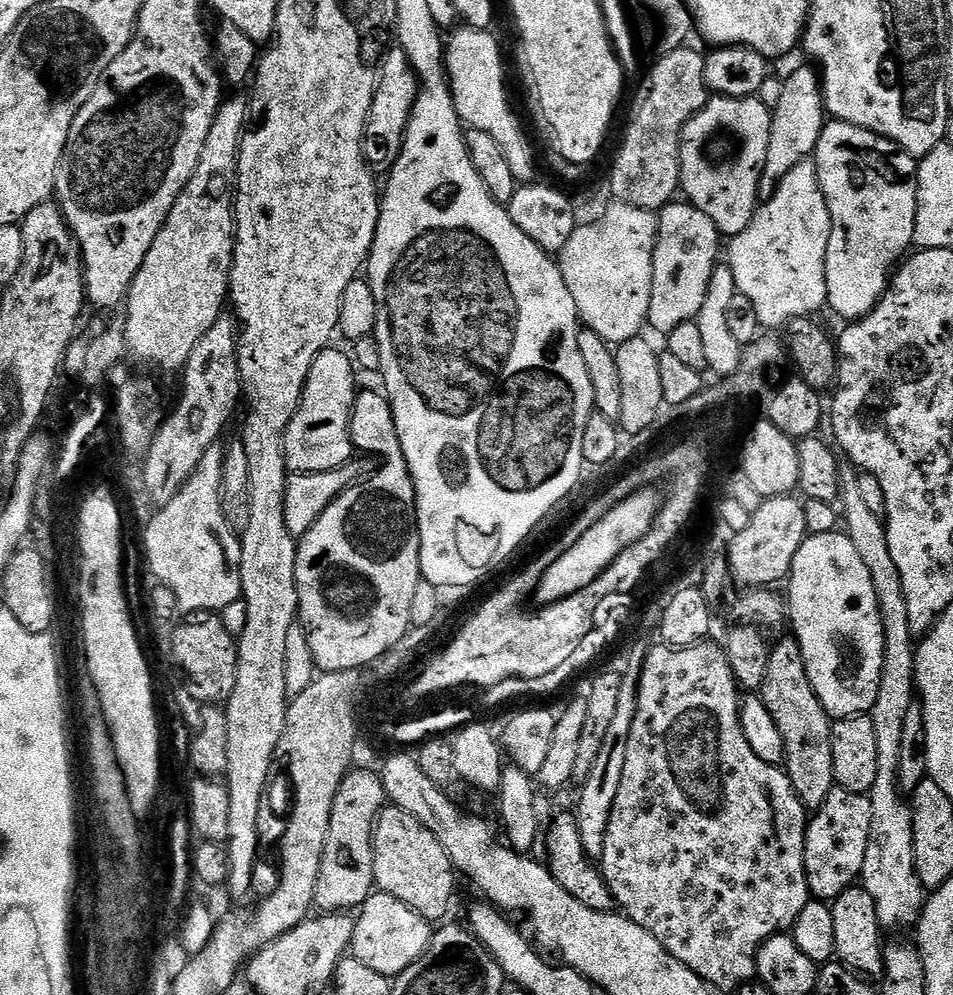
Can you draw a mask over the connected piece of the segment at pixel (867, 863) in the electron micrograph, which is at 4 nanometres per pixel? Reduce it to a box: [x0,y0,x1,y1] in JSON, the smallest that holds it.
[839,467,926,929]

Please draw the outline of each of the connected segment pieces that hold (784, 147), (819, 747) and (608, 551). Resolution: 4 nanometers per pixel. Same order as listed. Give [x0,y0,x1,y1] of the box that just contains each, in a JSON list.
[[760,67,826,198],[758,638,837,810],[534,490,658,606]]

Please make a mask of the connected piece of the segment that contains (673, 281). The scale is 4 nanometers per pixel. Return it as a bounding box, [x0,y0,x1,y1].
[647,202,722,334]

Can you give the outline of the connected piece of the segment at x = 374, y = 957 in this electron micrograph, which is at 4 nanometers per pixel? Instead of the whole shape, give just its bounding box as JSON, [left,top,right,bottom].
[350,890,434,978]

